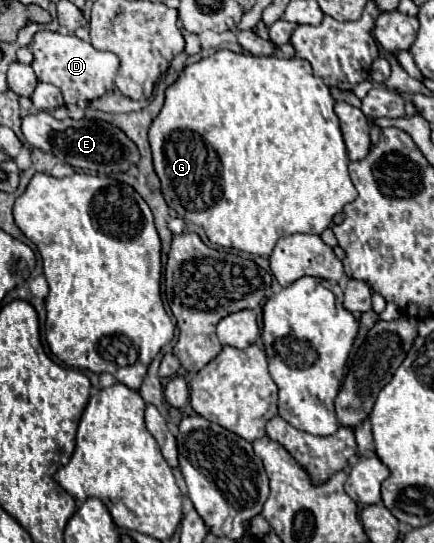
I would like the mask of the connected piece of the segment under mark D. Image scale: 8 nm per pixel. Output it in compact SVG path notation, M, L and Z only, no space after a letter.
M37 31L31 43L31 53L31 67L37 79L57 85L63 93L65 105L75 105L77 101L93 101L113 89L113 81L119 69L119 57L115 53L97 51L91 43L77 39L75 35Z

